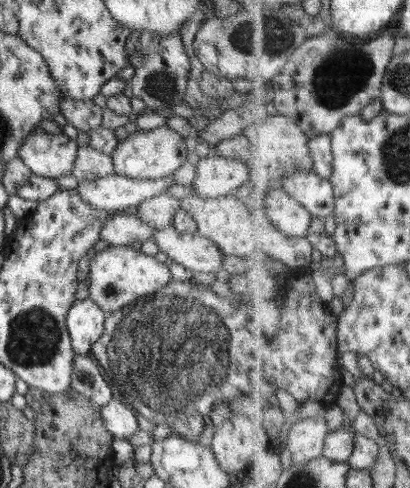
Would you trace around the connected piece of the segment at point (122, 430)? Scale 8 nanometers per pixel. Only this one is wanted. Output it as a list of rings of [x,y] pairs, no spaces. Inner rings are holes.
[[[111,399],[102,406],[102,419],[115,439],[133,436],[140,428],[137,413],[119,400]]]

